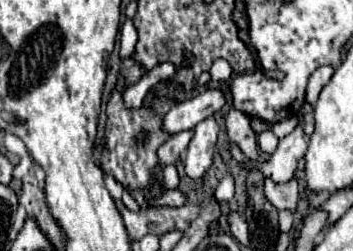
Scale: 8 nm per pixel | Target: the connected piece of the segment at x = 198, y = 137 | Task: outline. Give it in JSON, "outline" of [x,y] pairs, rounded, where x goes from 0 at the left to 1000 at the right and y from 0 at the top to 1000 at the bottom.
{"outline":[[[581,470],[552,502],[552,542],[535,566],[524,622],[524,693],[547,717],[569,717],[603,653],[603,614],[615,582],[620,502],[603,470]]]}

